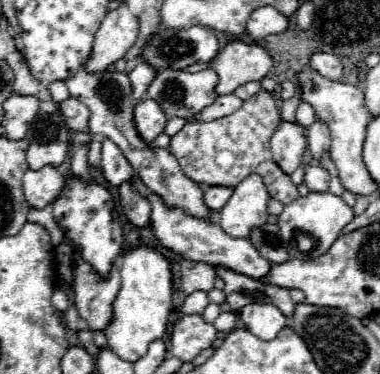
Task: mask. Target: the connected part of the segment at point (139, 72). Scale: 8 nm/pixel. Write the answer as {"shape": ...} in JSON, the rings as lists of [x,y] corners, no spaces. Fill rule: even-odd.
{"shape":[[[141,63],[133,71],[129,71],[129,79],[131,79],[131,85],[133,85],[133,99],[135,101],[145,97],[145,89],[151,85],[153,77],[155,77],[155,71],[147,63]]]}

